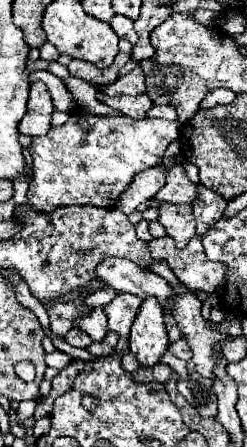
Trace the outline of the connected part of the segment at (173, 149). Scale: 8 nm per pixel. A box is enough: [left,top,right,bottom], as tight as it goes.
[137,142,197,211]

